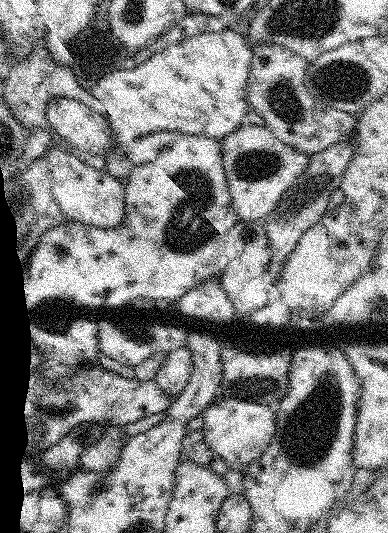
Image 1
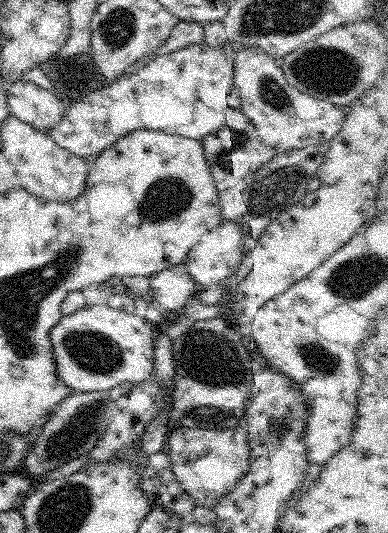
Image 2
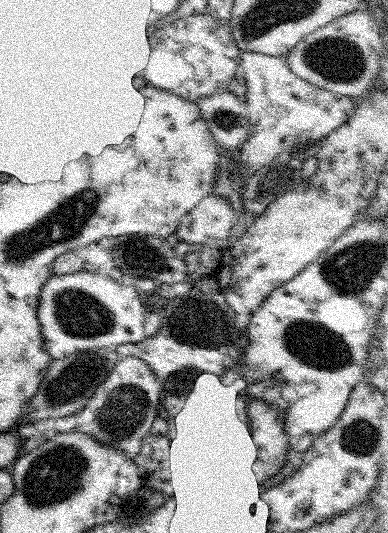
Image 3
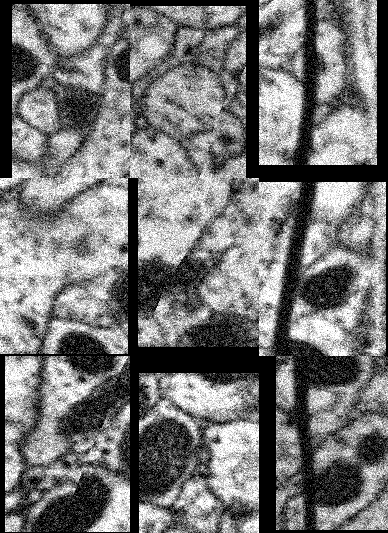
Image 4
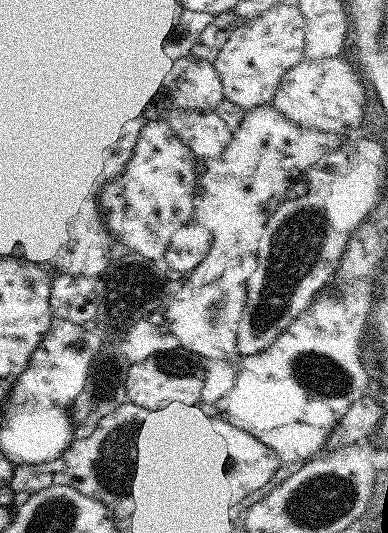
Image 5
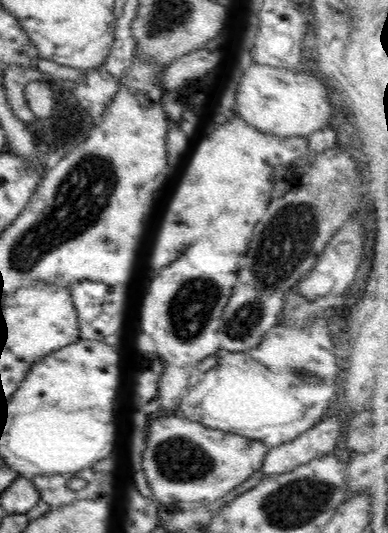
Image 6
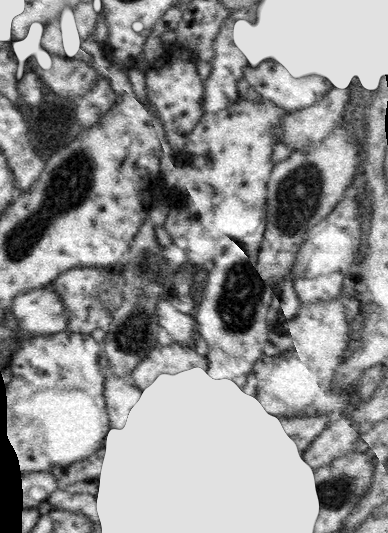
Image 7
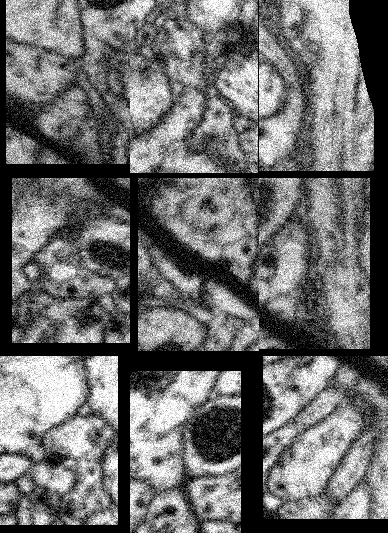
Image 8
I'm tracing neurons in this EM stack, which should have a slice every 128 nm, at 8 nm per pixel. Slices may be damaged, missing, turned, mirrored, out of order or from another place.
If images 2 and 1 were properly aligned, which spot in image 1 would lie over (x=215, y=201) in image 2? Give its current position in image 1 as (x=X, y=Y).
(x=229, y=208)

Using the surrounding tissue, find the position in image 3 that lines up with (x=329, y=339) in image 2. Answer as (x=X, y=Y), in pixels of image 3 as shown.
(x=328, y=326)

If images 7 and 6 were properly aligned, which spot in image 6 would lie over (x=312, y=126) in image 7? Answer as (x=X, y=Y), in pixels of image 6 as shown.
(x=302, y=168)

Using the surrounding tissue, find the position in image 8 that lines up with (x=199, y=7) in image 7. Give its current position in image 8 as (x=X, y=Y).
(x=169, y=20)

